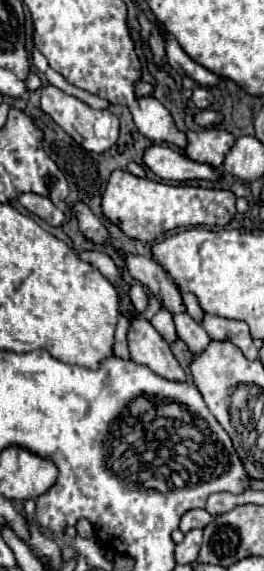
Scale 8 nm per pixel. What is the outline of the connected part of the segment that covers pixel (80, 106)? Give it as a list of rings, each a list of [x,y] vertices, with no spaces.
[[[52,84],[42,88],[42,110],[88,152],[104,152],[118,140],[118,118],[110,110],[94,110],[80,98],[66,94]]]

